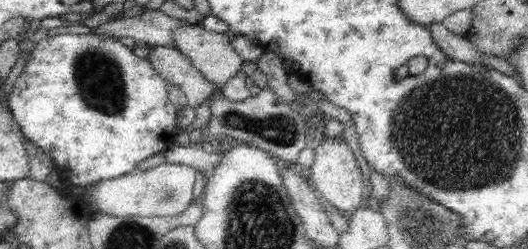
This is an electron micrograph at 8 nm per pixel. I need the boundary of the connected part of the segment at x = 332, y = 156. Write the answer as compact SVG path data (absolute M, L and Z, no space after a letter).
M333 138L322 140L322 144L315 149L314 161L308 170L313 188L323 202L348 215L360 208L360 202L363 200L364 178L360 165L356 163L352 151L344 140L333 140Z

